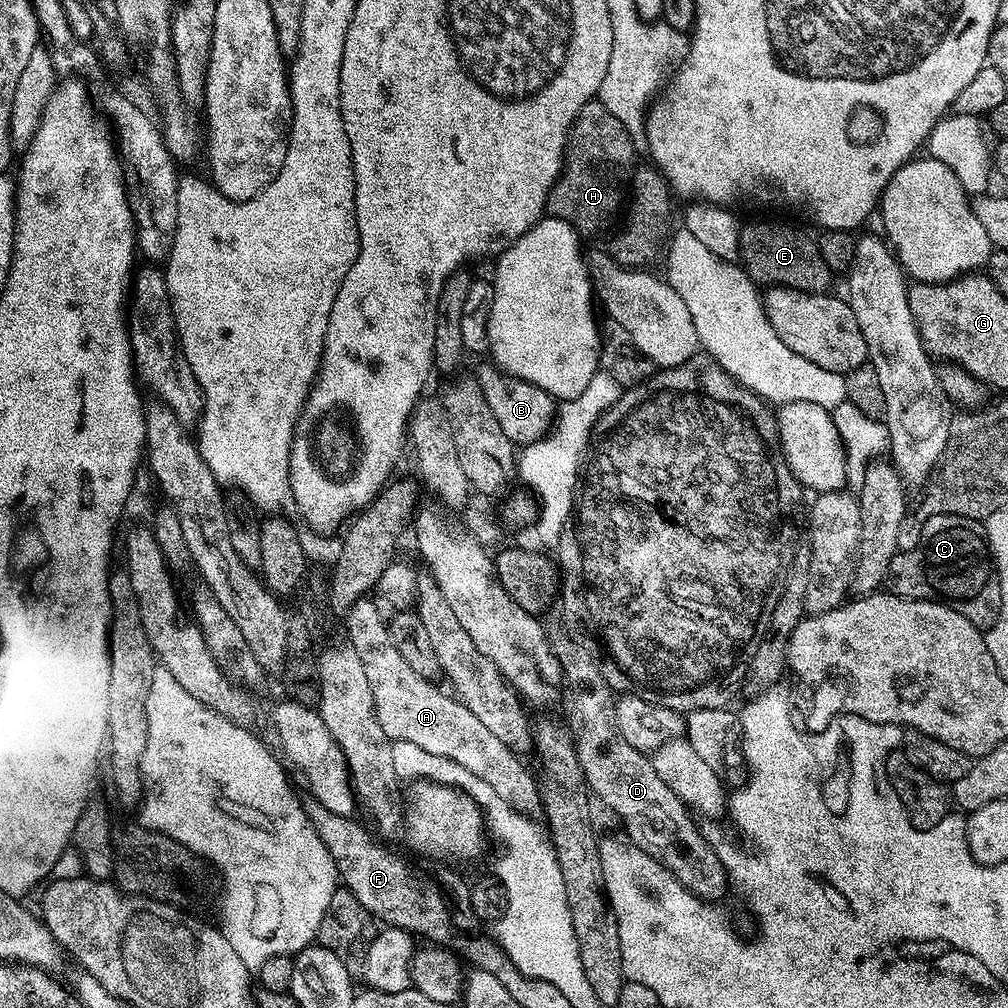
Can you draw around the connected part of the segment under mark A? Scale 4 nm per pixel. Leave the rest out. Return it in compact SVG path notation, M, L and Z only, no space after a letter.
M372 598L359 600L348 612L346 623L347 639L354 646L358 658L362 658L362 667L374 694L378 723L393 742L413 744L422 751L463 764L519 812L532 814L540 808L540 785L537 777L533 773L531 776L527 766L520 761L523 759L512 752L506 742L497 738L459 698L452 694L447 696L439 688L439 683L429 682L414 672L399 653L386 616L376 609Z

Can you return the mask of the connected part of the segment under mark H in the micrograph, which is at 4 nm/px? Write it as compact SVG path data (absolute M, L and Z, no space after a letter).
M599 100L587 103L580 111L577 120L572 125L569 143L565 149L563 170L547 196L545 211L559 220L564 220L572 225L578 232L596 232L606 225L617 212L622 198L626 196L626 187L634 170L635 140L620 123L618 118L610 114Z

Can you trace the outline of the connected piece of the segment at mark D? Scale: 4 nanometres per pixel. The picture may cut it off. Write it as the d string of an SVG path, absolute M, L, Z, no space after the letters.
M553 635L550 643L552 652L560 663L563 687L568 687L564 692L564 704L568 707L569 714L572 715L570 731L589 793L593 797L601 796L605 806L613 808L620 815L625 828L623 831L634 846L638 846L647 856L654 858L666 870L670 870L670 874L674 874L674 878L678 878L678 882L682 882L686 890L690 890L696 896L701 896L706 901L715 901L717 899L715 896L723 888L729 887L724 864L720 861L720 853L715 847L712 849L708 845L707 838L700 833L699 826L692 821L694 816L689 807L658 776L652 765L651 755L634 750L634 746L630 746L630 742L626 742L620 736L614 723L614 695L612 696L611 690L608 689L610 681L604 675L598 660L596 664L595 658L588 653L587 646L579 644L572 636Z

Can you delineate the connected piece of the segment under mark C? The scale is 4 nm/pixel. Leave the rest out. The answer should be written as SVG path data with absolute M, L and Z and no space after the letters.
M929 516L923 521L920 541L914 550L897 551L888 567L887 587L895 595L906 596L909 600L934 600L949 604L962 618L966 618L976 628L987 630L998 622L1002 606L1000 579L988 548L988 537L984 535L981 521L962 518L961 516Z

